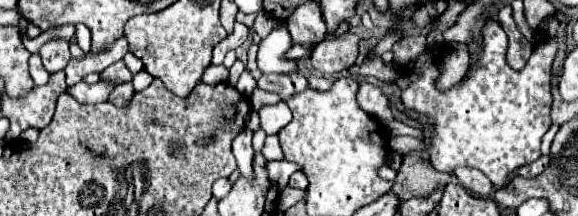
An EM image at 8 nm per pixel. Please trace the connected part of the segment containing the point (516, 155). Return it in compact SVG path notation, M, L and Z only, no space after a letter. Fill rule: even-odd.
M487 19L487 25L483 27L483 39L481 39L481 51L477 53L477 61L473 63L473 69L469 69L463 77L461 83L453 85L447 91L439 91L435 87L435 81L441 75L441 65L443 65L443 55L449 49L447 45L431 47L425 49L419 59L401 63L399 69L401 73L417 73L417 79L413 79L407 89L401 91L401 103L403 111L411 113L415 111L417 115L425 115L429 125L431 125L431 139L429 139L429 149L427 149L427 159L433 169L441 173L453 173L455 167L475 167L481 173L485 173L495 187L503 187L507 183L507 177L527 165L539 159L539 143L541 137L549 131L551 123L551 65L557 55L557 39L551 35L541 33L541 29L535 29L535 43L533 43L533 53L525 65L523 71L513 71L505 63L505 49L507 49L507 35L501 29L501 25L495 19Z

